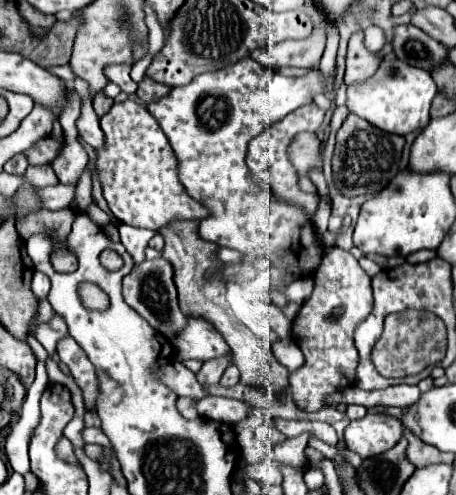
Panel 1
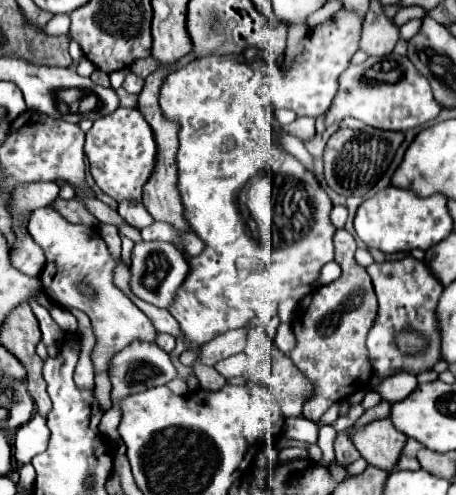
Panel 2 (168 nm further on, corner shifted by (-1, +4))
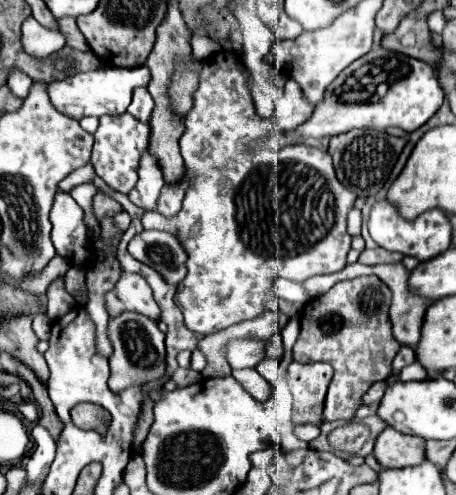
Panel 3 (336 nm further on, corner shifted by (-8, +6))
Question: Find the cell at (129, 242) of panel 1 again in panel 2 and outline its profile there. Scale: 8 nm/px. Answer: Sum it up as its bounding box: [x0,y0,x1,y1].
[117,202,153,230]

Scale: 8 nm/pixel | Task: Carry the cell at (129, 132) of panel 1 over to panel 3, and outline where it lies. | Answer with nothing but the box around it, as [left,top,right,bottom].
[92,112,150,194]

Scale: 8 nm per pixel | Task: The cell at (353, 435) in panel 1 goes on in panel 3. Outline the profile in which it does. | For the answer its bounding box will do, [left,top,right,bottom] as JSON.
[374,428,426,468]

